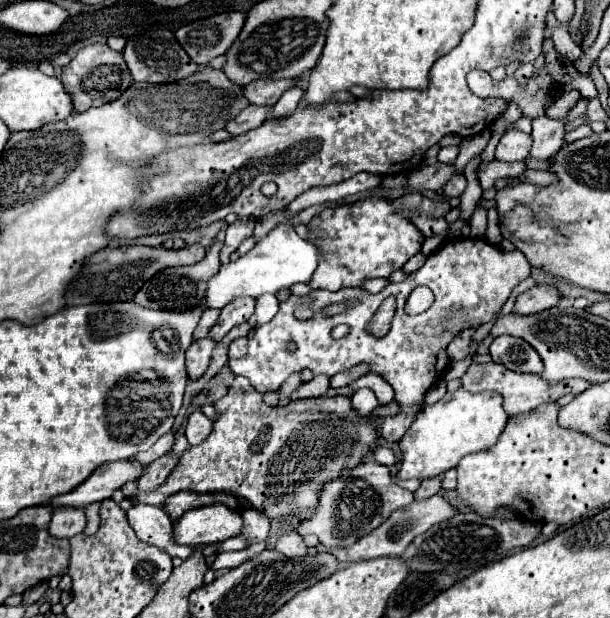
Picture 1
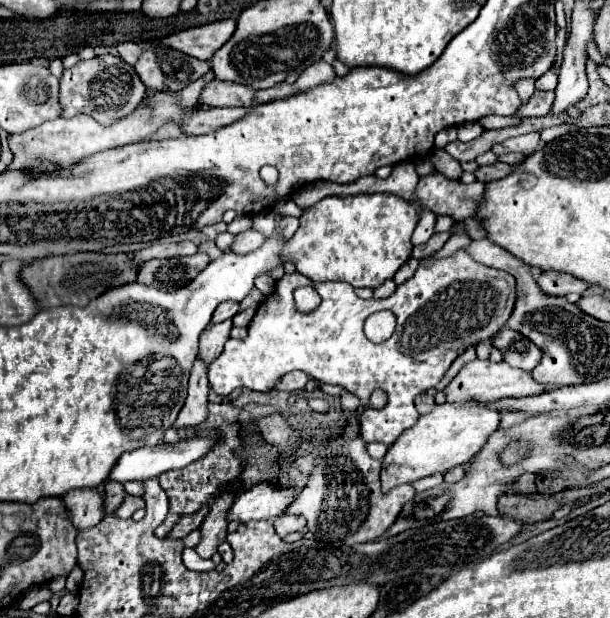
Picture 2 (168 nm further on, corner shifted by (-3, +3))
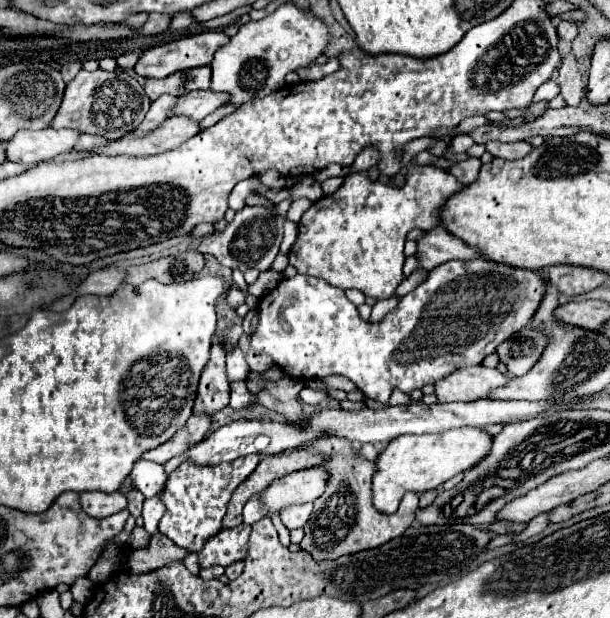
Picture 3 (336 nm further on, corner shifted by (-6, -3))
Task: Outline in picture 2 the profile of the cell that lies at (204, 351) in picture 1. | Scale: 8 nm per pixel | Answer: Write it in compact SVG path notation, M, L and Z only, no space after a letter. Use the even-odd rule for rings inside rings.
M196 359L192 375L190 375L188 397L186 397L182 411L178 413L178 419L174 421L174 429L188 429L188 427L196 427L196 425L206 421L206 417L208 417L208 391L210 391L206 369L208 367L200 359Z

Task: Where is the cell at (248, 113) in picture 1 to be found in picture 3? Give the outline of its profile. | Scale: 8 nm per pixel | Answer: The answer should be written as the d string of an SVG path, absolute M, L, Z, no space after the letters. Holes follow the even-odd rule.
M175 115L175 117L169 117L159 129L155 129L153 133L149 133L145 137L125 135L107 147L95 149L95 153L103 153L103 155L153 155L153 153L161 153L161 151L169 151L173 147L179 147L181 143L185 143L187 139L197 135L199 131L201 131L199 121Z

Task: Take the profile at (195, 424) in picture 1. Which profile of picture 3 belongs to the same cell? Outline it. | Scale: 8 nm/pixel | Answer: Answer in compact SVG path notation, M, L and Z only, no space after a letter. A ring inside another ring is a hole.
M247 455L243 459L237 459L237 463L221 463L213 467L200 467L183 462L167 479L163 491L163 503L167 509L159 521L159 531L167 535L175 545L189 551L199 551L211 535L221 531L221 519L225 515L231 493L241 481L245 481L253 473L259 461L259 455Z

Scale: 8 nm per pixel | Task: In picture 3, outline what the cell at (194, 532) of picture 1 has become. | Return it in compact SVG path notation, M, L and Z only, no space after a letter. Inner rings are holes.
M311 467L275 479L275 483L269 485L259 497L261 503L267 507L267 515L273 517L275 513L279 515L283 509L291 505L315 501L323 493L325 481L327 481L327 471Z

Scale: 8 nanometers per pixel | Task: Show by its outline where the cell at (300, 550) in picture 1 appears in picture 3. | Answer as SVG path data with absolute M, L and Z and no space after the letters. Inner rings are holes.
M313 503L293 505L293 507L285 509L285 511L281 511L281 521L291 531L291 529L297 529L297 527L303 527L309 521L311 511L313 511Z

